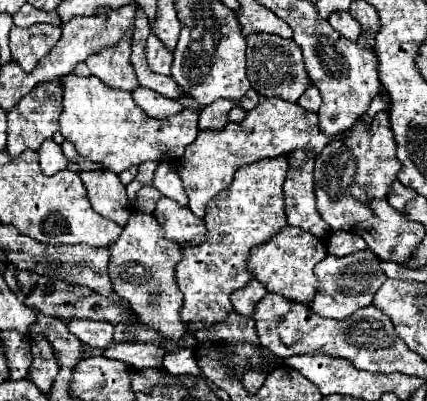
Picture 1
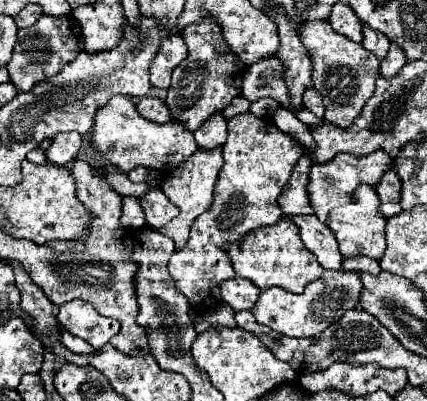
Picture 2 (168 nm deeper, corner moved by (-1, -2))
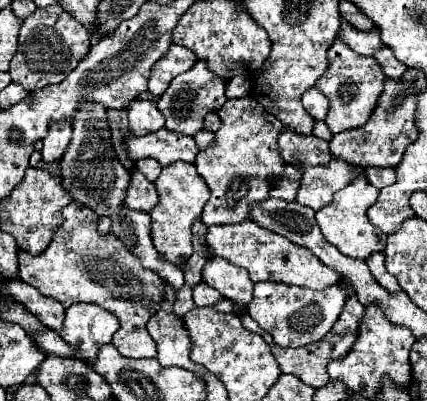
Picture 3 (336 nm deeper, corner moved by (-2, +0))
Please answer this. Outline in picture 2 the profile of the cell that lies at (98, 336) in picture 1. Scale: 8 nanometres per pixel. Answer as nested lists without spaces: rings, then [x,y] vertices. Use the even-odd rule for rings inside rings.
[[[69,301],[59,307],[57,319],[65,331],[85,339],[95,349],[101,349],[119,333],[119,321],[99,315],[87,301]]]

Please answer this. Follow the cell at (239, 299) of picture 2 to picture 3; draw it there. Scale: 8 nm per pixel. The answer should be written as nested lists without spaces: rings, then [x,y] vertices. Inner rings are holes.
[[[212,257],[212,261],[206,261],[202,269],[202,281],[220,293],[224,293],[226,299],[238,305],[248,305],[252,299],[252,287],[248,273],[220,257]]]

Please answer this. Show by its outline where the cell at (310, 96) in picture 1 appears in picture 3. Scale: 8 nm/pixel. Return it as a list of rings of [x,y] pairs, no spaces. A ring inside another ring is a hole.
[[[308,89],[304,95],[302,95],[302,105],[304,105],[304,109],[316,119],[316,121],[324,121],[324,117],[326,117],[326,113],[328,113],[328,107],[330,107],[330,103],[328,103],[328,99],[318,91],[318,89]]]

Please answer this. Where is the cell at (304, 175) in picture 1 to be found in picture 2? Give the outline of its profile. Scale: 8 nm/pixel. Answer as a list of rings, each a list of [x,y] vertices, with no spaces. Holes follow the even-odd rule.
[[[301,155],[301,159],[295,163],[293,173],[279,197],[279,207],[289,217],[315,215],[309,203],[309,195],[307,195],[309,171],[311,171],[311,159],[307,159],[307,155]]]

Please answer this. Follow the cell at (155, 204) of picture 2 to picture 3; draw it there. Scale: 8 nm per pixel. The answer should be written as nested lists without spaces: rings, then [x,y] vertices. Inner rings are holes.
[[[134,169],[130,175],[130,185],[124,203],[134,211],[144,211],[144,213],[150,213],[152,205],[156,205],[154,183],[150,183],[138,169]]]

